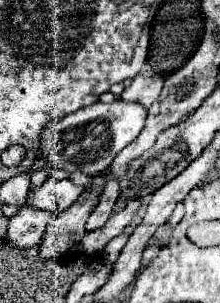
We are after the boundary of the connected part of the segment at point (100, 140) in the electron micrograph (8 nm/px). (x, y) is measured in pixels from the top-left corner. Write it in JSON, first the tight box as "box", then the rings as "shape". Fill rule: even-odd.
{"box":[40,99,146,175],"shape":[[[114,99],[112,103],[96,101],[90,107],[84,107],[60,121],[52,121],[42,131],[40,149],[48,157],[48,163],[68,173],[82,171],[86,175],[98,175],[110,167],[114,157],[132,143],[146,123],[146,109],[140,103],[128,103]]]}

